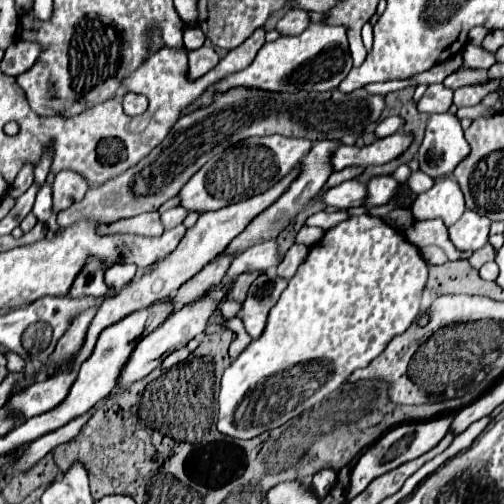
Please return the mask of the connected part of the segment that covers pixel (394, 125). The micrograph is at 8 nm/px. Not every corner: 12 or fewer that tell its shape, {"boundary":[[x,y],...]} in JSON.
{"boundary":[[386,117],[376,127],[378,137],[404,129],[402,117]]}

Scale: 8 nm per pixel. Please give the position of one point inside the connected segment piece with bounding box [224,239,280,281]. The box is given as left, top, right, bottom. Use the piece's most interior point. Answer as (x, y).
(260, 257)

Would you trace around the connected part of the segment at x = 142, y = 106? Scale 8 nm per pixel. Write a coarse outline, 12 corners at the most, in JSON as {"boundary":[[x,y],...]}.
{"boundary":[[124,93],[122,107],[126,115],[140,115],[148,99],[136,93]]}

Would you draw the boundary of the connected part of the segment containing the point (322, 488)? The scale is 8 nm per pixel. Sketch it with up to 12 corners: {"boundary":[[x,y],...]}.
{"boundary":[[324,469],[314,475],[312,489],[324,499],[336,483],[336,471]]}

